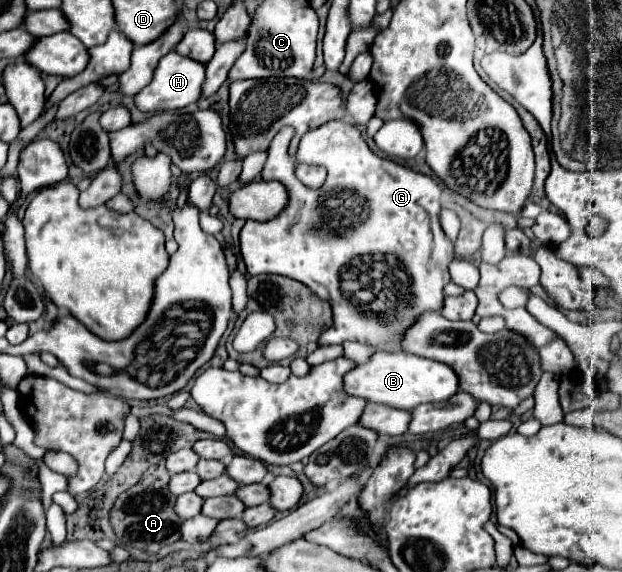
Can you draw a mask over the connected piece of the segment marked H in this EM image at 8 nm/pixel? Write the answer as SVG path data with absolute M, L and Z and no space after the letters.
M170 50L170 54L166 54L160 60L152 82L146 88L142 88L134 100L136 100L138 110L150 112L150 114L162 112L162 110L180 110L180 108L186 108L200 100L204 80L206 80L206 64L202 64L194 58L182 56L176 50Z

